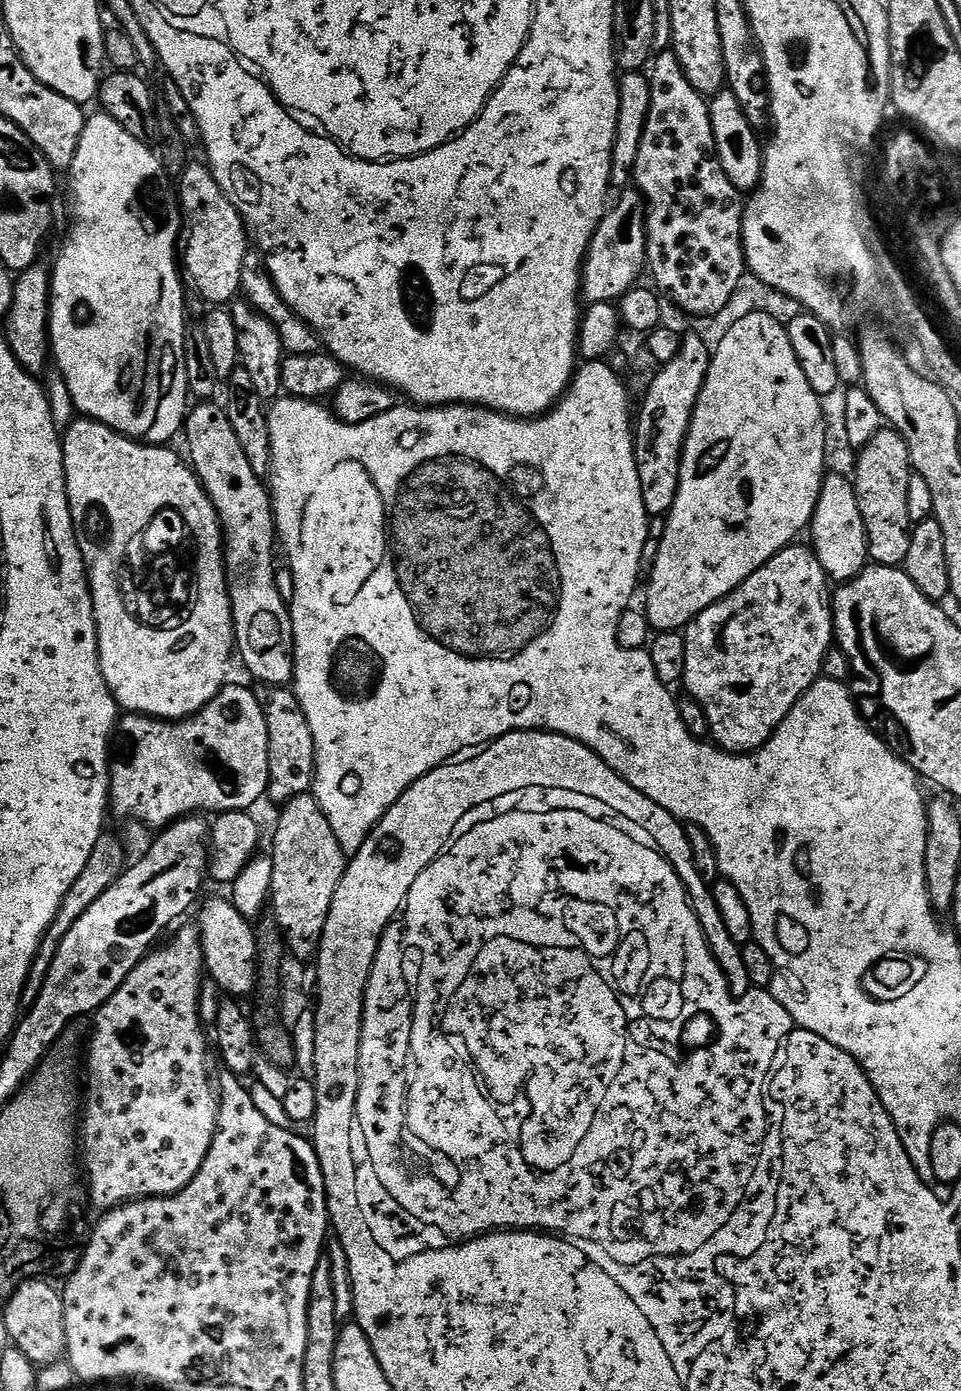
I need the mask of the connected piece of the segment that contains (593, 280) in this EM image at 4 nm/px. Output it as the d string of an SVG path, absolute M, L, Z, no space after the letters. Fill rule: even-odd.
M639 191L624 192L605 211L604 217L600 219L600 225L592 236L588 246L588 255L584 257L584 267L580 277L580 291L583 299L588 304L606 302L607 304L618 302L632 288L641 283L640 275L645 275L648 262L648 230L646 227L646 208L642 203Z

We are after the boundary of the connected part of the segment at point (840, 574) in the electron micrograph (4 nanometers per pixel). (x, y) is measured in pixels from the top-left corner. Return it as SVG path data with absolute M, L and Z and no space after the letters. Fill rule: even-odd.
M832 472L825 475L812 515L811 532L810 547L815 552L818 562L822 562L822 570L827 574L829 581L853 580L869 563L866 526L862 522L862 510L858 510L856 485L849 477Z

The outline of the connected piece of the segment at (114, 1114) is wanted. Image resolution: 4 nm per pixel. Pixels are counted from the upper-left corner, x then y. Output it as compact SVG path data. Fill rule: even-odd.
M199 927L179 928L175 929L176 937L169 944L161 943L155 950L149 951L138 967L128 975L126 982L122 982L120 989L98 1009L94 1016L96 1028L94 1024L90 1047L86 1052L86 1099L82 1104L82 1168L86 1173L88 1199L93 1209L116 1208L119 1204L129 1204L132 1200L145 1200L151 1196L173 1196L192 1181L198 1170L202 1170L202 1162L206 1162L206 1154L210 1150L210 1142L214 1142L220 1106L213 1077L212 1080L208 1077L208 1040L204 1037L206 1028L200 1018L202 995L200 983L206 980L204 951L200 945Z

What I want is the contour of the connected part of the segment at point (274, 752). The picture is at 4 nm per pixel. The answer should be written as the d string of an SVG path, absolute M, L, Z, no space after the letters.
M264 686L256 692L256 697L264 707L270 738L270 782L266 796L276 806L283 806L312 792L312 781L316 778L314 734L310 734L310 722L306 722L306 714L302 714L295 691L284 686Z

